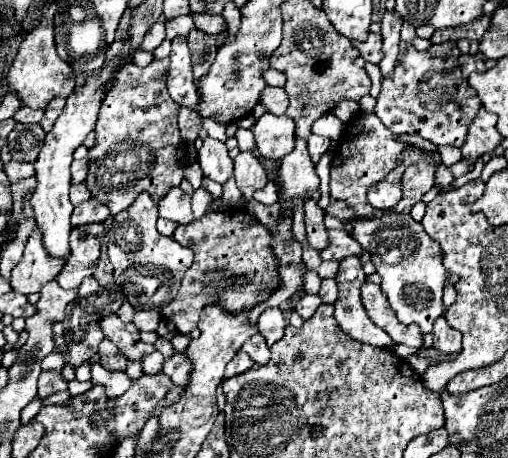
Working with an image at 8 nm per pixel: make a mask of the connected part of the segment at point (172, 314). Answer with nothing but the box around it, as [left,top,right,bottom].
[161,209,281,339]

